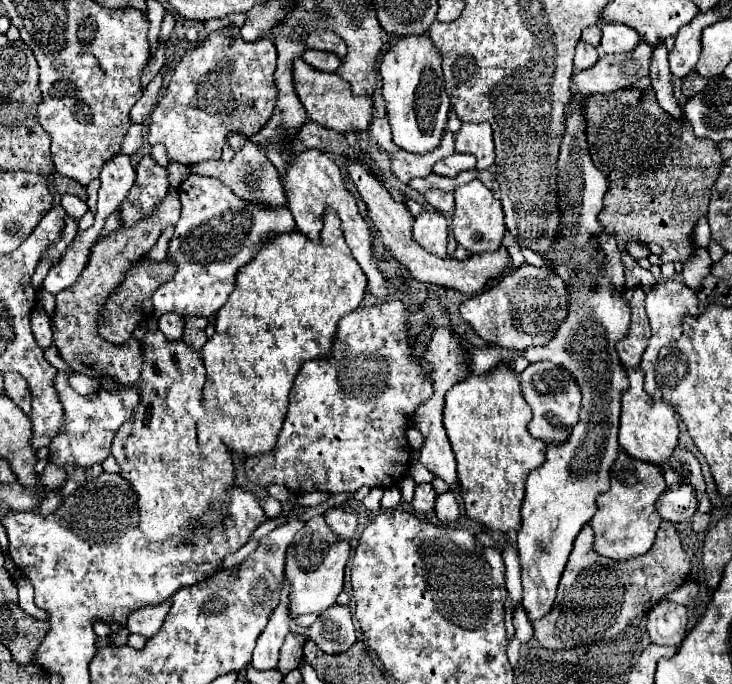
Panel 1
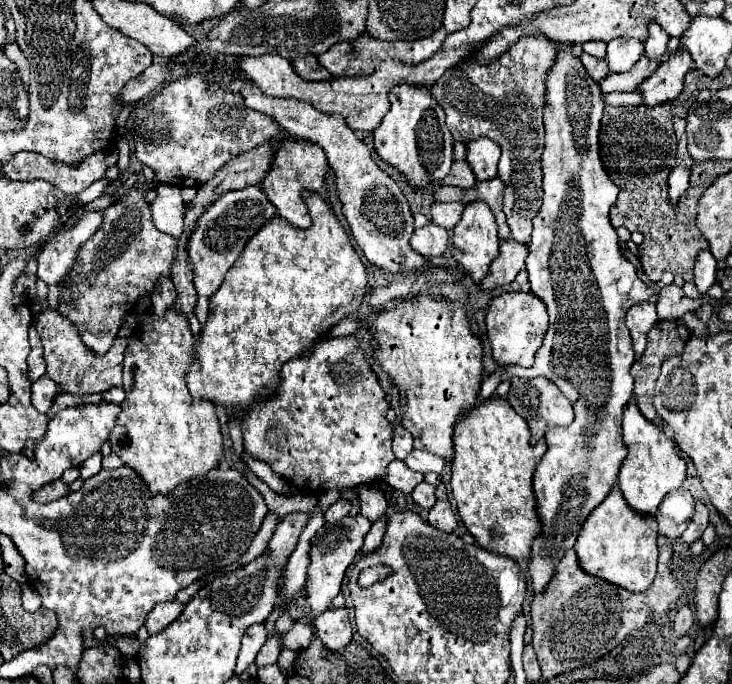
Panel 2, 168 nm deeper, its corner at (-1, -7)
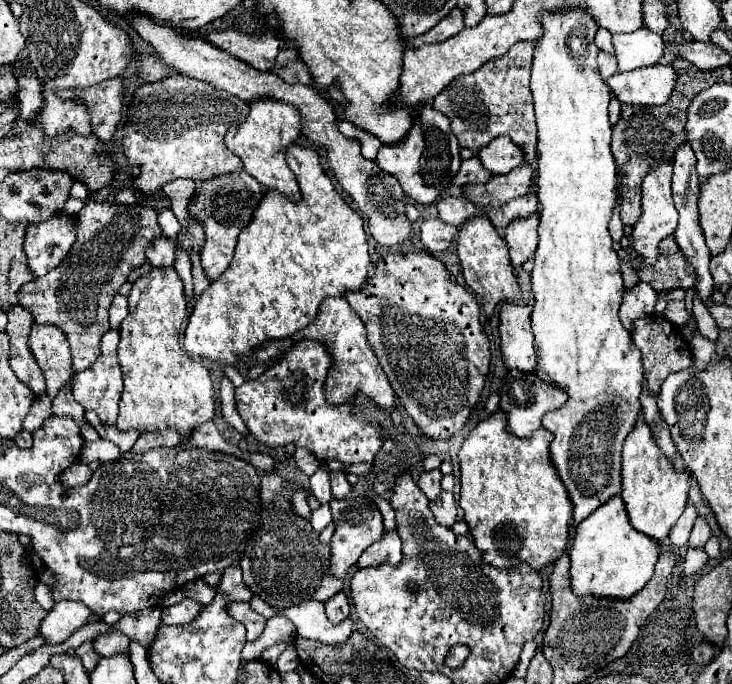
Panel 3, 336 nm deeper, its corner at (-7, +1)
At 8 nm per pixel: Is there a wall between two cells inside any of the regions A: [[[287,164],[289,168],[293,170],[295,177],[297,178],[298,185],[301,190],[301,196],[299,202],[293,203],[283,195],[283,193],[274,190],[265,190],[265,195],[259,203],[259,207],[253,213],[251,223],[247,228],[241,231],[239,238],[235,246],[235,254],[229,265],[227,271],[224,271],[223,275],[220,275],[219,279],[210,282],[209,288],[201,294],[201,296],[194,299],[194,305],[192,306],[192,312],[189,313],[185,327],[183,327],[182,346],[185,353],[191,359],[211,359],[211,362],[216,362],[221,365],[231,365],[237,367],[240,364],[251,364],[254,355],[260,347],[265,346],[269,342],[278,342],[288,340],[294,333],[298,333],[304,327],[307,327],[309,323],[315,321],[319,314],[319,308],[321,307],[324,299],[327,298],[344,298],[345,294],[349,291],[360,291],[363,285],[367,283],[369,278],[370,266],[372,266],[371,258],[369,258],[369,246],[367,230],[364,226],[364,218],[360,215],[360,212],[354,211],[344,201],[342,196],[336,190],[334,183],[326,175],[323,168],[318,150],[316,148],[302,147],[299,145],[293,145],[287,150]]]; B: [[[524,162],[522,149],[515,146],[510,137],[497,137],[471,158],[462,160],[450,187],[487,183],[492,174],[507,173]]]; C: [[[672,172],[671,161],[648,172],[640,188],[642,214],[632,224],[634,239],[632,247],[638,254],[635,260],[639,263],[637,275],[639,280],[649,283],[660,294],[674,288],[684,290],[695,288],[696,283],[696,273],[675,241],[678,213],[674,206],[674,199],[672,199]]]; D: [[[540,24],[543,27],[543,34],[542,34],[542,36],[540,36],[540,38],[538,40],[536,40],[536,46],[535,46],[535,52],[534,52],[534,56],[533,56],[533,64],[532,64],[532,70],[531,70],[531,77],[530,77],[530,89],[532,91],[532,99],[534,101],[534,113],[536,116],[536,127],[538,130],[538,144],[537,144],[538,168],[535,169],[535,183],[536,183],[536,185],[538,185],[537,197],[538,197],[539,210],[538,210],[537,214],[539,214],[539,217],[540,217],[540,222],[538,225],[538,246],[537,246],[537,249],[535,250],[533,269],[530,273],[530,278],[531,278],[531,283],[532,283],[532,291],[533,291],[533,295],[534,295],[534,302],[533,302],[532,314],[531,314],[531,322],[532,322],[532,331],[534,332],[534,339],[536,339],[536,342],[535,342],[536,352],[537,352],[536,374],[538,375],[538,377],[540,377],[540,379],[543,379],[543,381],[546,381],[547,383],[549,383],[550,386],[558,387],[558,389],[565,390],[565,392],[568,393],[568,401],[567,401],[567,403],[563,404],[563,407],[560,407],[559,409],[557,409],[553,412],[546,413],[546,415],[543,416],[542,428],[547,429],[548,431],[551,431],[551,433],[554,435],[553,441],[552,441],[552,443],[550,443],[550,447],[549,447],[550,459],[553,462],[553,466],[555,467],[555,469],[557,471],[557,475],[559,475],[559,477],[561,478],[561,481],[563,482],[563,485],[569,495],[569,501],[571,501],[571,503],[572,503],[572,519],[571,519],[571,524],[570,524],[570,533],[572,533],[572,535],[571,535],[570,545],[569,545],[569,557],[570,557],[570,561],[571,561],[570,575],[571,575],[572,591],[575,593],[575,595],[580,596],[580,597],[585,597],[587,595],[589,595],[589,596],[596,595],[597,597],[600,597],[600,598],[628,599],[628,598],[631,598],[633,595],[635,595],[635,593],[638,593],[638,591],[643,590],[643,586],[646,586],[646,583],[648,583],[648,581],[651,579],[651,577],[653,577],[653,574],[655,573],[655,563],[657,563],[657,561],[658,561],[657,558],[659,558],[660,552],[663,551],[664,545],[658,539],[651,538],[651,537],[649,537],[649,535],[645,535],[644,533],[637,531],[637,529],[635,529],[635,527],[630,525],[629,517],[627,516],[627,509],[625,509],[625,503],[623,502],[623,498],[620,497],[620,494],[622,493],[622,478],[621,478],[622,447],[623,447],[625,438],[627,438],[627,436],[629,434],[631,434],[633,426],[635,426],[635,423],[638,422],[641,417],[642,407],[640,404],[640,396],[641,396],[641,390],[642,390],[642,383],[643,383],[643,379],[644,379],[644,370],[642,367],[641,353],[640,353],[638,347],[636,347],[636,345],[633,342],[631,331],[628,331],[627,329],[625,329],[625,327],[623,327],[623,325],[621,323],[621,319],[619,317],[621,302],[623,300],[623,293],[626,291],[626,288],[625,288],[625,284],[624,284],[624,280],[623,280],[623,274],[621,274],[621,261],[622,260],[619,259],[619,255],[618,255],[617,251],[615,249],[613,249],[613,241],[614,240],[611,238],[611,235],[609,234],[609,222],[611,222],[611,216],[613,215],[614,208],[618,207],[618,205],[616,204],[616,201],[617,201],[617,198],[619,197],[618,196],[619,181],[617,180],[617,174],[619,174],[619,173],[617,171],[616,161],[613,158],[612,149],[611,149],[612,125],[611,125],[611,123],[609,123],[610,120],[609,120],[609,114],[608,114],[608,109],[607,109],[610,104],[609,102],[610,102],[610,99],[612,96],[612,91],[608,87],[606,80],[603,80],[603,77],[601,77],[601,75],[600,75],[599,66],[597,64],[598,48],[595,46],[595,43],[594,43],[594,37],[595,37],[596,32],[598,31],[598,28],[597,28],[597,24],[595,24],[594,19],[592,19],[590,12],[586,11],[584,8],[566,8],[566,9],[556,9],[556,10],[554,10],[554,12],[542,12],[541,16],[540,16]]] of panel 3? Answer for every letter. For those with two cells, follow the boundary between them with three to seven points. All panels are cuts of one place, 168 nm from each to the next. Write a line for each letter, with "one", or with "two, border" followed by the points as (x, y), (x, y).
A: one
B: two, border (475, 155), (483, 165), (491, 174)
C: two, border (673, 234), (664, 237), (658, 243), (658, 254), (651, 266), (647, 265), (638, 256)
D: two, border (619, 495), (615, 494), (599, 506), (572, 533)

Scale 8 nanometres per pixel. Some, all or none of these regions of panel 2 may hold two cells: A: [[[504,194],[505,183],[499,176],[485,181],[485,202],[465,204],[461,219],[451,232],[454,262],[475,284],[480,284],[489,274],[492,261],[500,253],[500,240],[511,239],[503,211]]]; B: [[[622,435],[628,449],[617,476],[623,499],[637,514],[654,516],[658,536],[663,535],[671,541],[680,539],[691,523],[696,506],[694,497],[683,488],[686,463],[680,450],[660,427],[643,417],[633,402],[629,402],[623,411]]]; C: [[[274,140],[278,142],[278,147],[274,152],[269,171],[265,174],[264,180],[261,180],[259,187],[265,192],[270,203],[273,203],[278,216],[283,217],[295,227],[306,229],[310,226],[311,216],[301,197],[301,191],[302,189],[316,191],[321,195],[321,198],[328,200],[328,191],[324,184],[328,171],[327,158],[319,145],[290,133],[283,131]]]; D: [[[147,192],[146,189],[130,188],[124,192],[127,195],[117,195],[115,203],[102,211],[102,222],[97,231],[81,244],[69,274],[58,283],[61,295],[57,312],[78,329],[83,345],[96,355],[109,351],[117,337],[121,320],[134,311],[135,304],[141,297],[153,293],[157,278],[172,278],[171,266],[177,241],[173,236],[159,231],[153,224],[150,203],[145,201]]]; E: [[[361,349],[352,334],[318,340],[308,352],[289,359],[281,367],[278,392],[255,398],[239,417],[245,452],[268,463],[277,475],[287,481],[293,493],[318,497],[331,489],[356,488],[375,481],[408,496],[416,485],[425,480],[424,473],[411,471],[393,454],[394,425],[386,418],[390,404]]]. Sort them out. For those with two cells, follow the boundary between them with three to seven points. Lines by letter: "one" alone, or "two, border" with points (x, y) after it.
A: two, border (484, 202), (492, 212), (499, 240)
B: two, border (682, 487), (671, 491), (660, 502), (655, 516)
C: one
D: one
E: two, border (395, 459), (386, 467), (386, 471), (380, 480), (381, 482)

